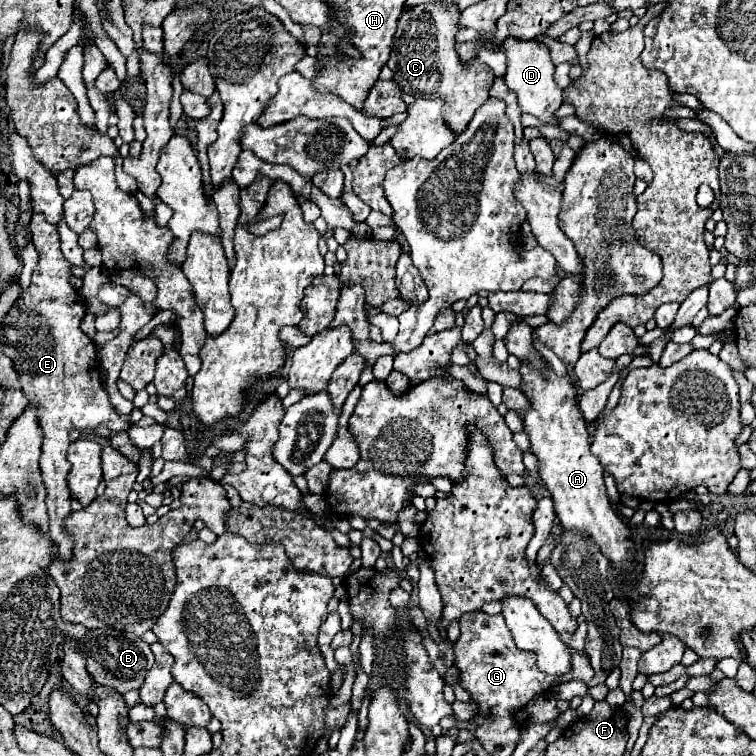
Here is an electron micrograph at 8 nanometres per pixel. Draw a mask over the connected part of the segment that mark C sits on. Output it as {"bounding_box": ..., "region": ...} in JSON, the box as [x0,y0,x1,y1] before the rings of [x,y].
{"bounding_box":[388,1,494,133],"region":[[[448,1],[424,3],[416,5],[414,9],[406,9],[398,21],[398,31],[394,35],[388,67],[394,71],[394,81],[404,93],[414,95],[416,99],[442,97],[448,103],[444,111],[446,123],[452,131],[462,133],[470,123],[474,111],[490,99],[494,73],[478,57],[472,57],[470,63],[460,61],[454,39],[456,33],[462,29],[458,21],[460,9],[456,7],[456,3]]]}

